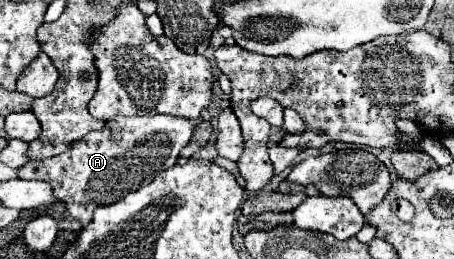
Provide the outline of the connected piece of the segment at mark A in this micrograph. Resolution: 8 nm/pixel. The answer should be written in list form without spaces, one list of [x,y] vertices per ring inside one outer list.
[[[140,115],[140,117],[118,117],[108,121],[102,131],[88,133],[82,141],[76,141],[68,151],[44,159],[28,161],[20,167],[20,179],[38,179],[52,185],[58,201],[64,201],[68,213],[88,225],[92,213],[100,205],[118,201],[130,191],[140,189],[156,173],[174,167],[182,147],[192,139],[196,123],[192,119],[174,115]]]

